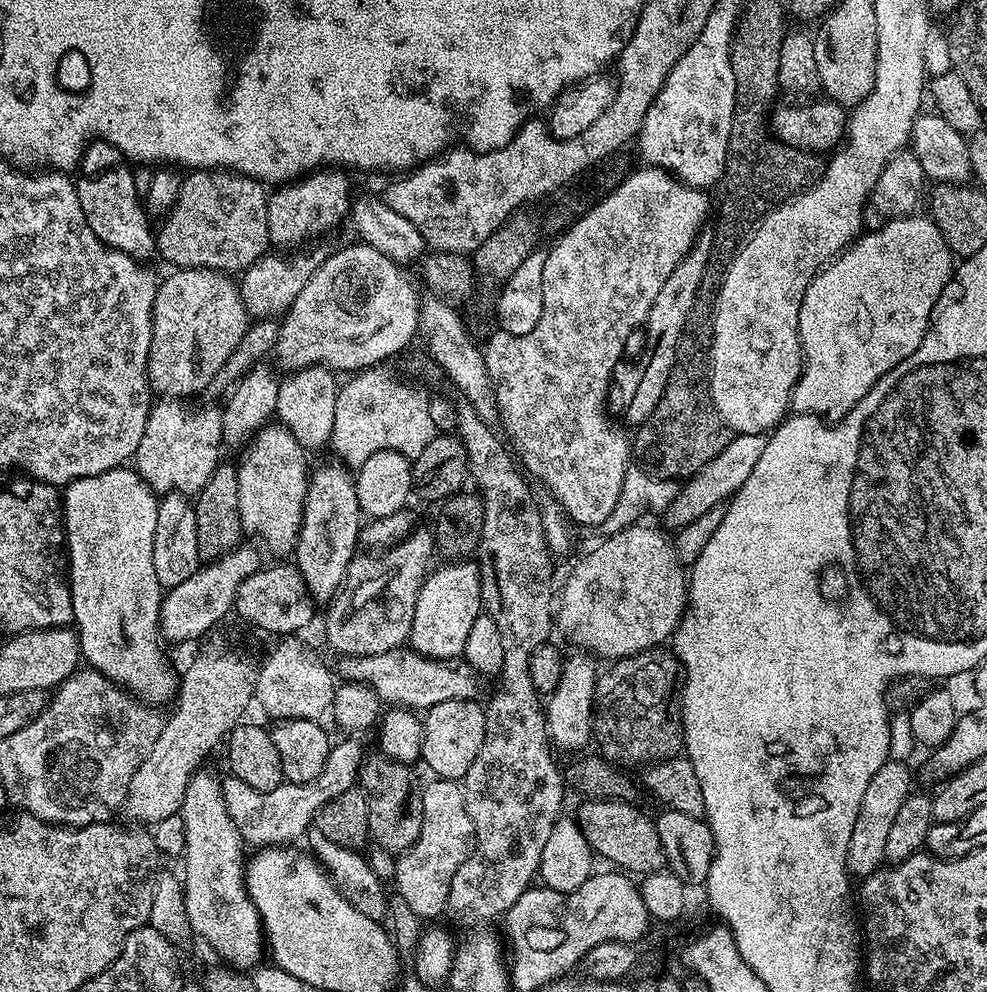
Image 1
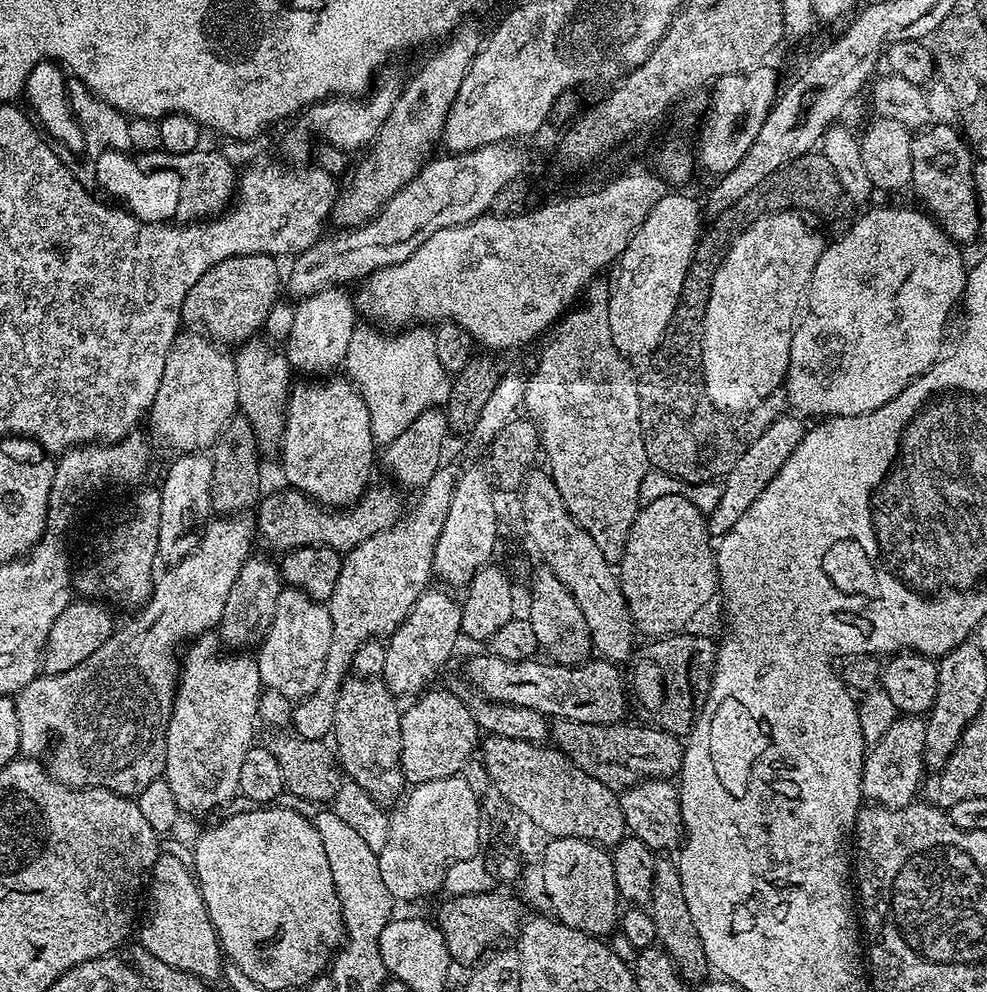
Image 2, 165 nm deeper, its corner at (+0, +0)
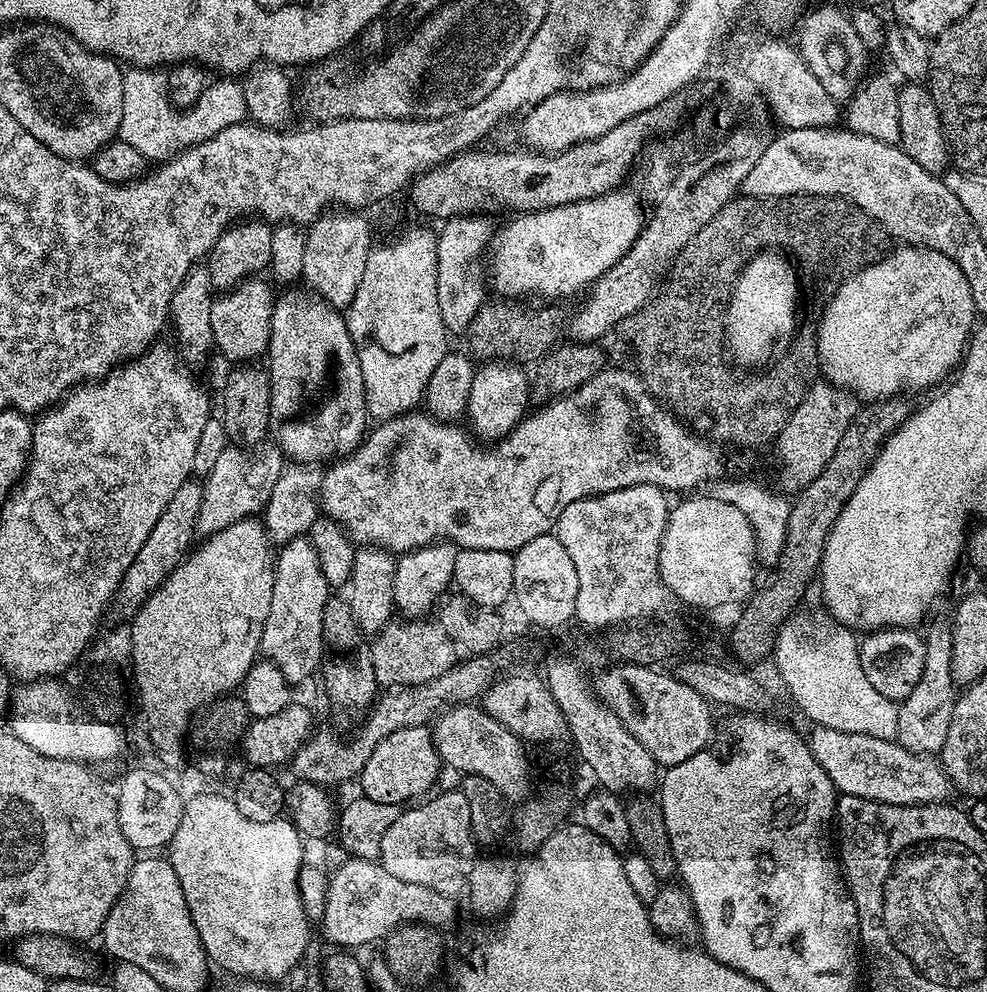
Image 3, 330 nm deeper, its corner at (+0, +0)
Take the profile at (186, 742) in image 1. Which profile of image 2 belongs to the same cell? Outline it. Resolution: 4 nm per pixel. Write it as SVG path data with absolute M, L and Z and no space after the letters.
M259 554L249 556L242 570L238 570L238 578L234 578L230 594L226 594L226 606L218 625L219 639L225 645L233 644L236 650L251 649L248 648L251 644L252 647L259 645L270 630L270 622L274 622L274 606L281 587L280 570L273 561L271 564Z

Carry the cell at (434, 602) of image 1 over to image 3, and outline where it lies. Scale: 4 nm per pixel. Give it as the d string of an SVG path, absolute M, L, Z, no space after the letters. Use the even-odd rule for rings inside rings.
M504 358L481 363L470 386L470 398L466 409L471 431L481 441L495 442L512 431L524 419L530 408L530 376L526 371ZM529 404L529 405L528 405Z

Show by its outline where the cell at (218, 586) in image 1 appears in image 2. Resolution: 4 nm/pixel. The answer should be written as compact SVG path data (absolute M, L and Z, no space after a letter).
M373 483L355 504L335 510L316 503L297 488L281 487L281 492L272 492L269 496L267 493L254 509L254 523L259 539L264 539L276 554L293 552L296 548L306 546L333 548L341 554L350 552L364 539L386 530L400 520L402 510L400 500L396 497L397 489L391 483L388 484Z

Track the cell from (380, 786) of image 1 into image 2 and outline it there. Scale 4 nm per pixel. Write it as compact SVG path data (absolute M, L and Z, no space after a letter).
M349 675L341 683L338 690L337 706L334 711L333 726L330 733L334 741L335 756L339 761L345 777L352 776L351 783L366 792L381 808L388 810L405 795L406 781L400 767L400 751L402 750L402 736L400 734L401 706L397 697L384 685L383 679L367 676Z

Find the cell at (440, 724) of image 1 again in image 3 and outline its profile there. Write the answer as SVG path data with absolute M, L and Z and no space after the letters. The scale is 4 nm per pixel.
M423 723L400 727L388 733L374 748L360 775L360 783L369 795L395 799L396 796L416 796L426 791L439 779L442 761L436 754L431 729Z

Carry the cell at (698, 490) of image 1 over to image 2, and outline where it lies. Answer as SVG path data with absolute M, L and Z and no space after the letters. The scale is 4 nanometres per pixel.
M871 208L852 220L849 232L838 238L840 244L822 254L815 277L808 283L812 303L792 329L788 404L804 418L857 416L886 406L941 359L948 319L964 299L968 268L961 245L952 241L927 211Z

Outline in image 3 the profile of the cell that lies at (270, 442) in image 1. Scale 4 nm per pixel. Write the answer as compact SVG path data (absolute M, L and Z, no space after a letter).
M264 278L241 280L239 284L221 291L210 306L213 339L232 362L246 362L260 358L268 351L274 291L272 292L273 285L267 279L266 281L260 279Z

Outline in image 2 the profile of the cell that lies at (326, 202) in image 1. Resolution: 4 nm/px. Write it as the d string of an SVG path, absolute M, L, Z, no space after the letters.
M393 66L377 71L375 81L367 94L359 98L351 96L329 96L327 100L317 100L303 113L300 128L292 128L280 140L280 152L285 161L300 166L307 156L314 152L312 132L317 132L319 139L326 144L340 148L345 154L352 154L355 148L367 149L376 139L378 130L386 118L390 118L390 110L394 110L394 102L399 98L406 83L405 73L400 73Z

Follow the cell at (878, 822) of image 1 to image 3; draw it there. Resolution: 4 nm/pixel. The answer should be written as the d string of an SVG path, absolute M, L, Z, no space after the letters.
M947 623L932 624L923 637L925 662L922 678L918 678L907 698L899 701L895 739L910 751L936 754L946 742L958 695L958 685L952 678L952 630Z

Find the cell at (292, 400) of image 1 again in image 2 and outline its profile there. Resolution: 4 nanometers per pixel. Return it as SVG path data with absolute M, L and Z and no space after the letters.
M343 287L327 288L313 296L303 297L294 307L294 326L286 341L288 367L300 374L320 378L343 365L350 338L358 327L358 313L353 297Z

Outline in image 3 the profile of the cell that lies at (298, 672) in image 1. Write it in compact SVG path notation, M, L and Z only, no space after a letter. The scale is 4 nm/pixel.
M307 535L296 536L279 549L274 560L274 598L270 598L270 614L262 630L260 647L284 673L285 681L304 680L321 667L326 656L322 636L322 610L330 595L330 585L318 562L318 550Z

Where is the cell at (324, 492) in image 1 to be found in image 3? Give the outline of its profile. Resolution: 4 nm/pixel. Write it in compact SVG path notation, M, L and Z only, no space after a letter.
M288 286L281 292L284 293L281 296L279 293L272 305L272 326L270 328L270 342L268 343L268 351L266 353L266 361L268 360L266 368L270 382L272 383L272 397L270 398L270 422L272 426L270 436L275 443L280 445L280 450L284 453L285 457L315 458L317 461L324 462L329 458L336 458L341 454L354 451L366 435L366 429L369 427L368 420L370 421L370 413L368 411L368 399L364 393L362 366L358 362L356 343L350 338L347 319L342 315L339 307L333 306L324 297L304 286Z

